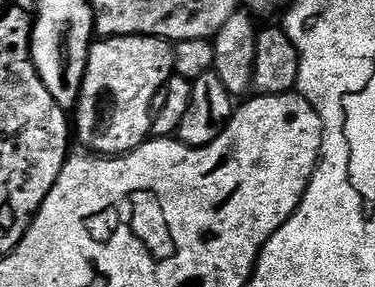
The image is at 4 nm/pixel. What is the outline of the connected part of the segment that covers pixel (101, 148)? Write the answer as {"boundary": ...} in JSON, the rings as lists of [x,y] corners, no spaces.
{"boundary":[[[113,35],[92,42],[79,102],[73,112],[73,131],[77,143],[79,139],[83,146],[80,148],[100,157],[114,157],[135,151],[147,142],[153,104],[174,69],[175,48],[166,39],[152,35]]]}

